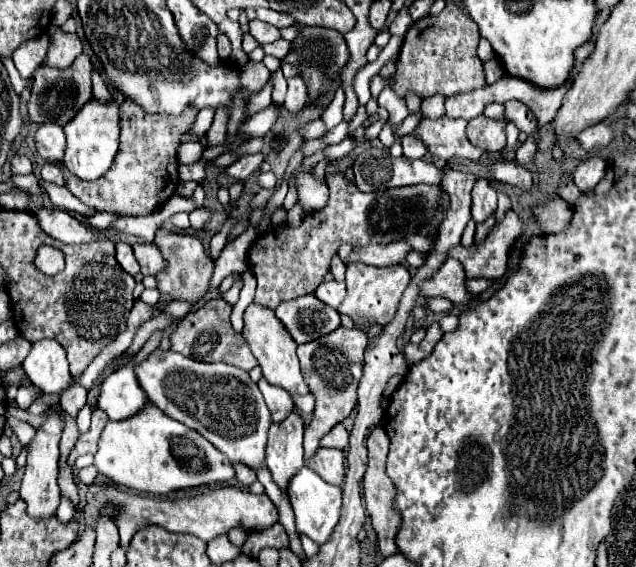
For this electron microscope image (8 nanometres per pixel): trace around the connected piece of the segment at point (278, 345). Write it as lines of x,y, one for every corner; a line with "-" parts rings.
256,303
248,305
248,309
244,311
244,331
242,333
270,385
282,387
290,395
308,395
310,393
310,389
304,381
304,375
300,371
298,357
296,357
298,345
296,345
296,341
292,341
290,333
284,329
284,325
278,321
278,317
274,315
274,309
268,309
268,307
262,307

